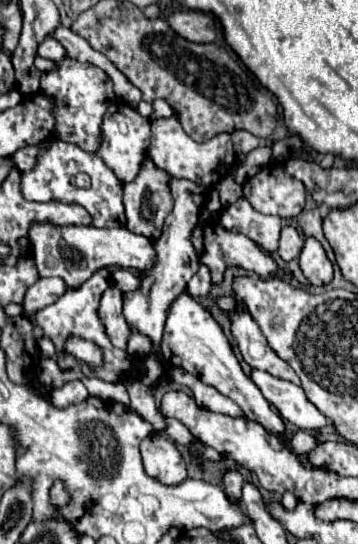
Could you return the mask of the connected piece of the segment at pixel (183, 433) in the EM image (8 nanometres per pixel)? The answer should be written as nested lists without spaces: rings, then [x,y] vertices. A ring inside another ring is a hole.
[[[163,417],[165,419],[165,433],[179,445],[189,445],[193,441],[191,437],[191,431],[177,419],[169,419],[169,417]]]

